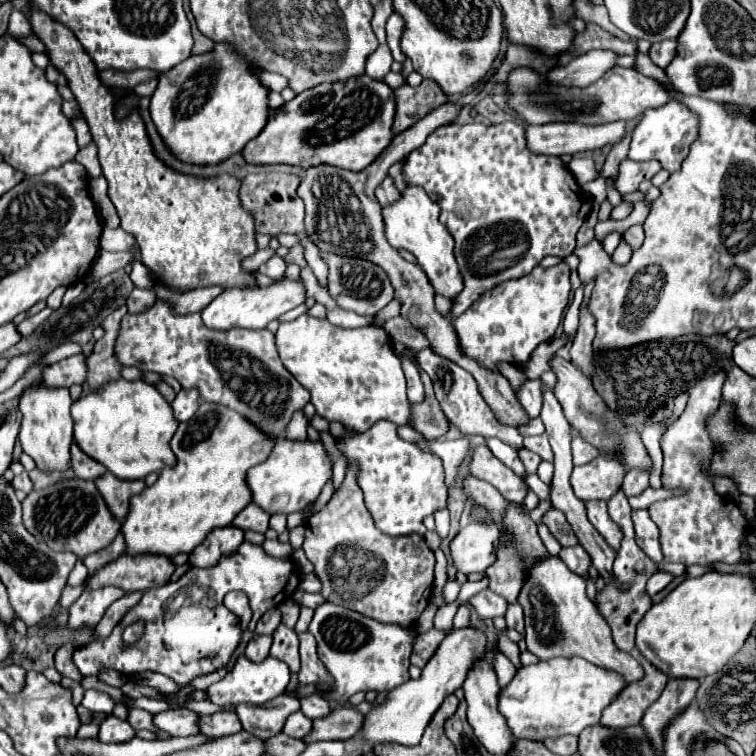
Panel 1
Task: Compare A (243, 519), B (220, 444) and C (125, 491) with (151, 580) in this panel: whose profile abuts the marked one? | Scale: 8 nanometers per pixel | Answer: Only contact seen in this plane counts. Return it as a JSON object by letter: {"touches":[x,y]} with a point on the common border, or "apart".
{"A":"apart","B":{"touches":[148,554]},"C":"apart"}

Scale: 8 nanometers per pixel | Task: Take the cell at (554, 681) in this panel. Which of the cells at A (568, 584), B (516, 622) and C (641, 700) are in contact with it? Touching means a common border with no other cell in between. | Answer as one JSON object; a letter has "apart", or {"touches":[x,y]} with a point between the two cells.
{"A":{"touches":[589,662]},"B":"apart","C":{"touches":[612,702]}}

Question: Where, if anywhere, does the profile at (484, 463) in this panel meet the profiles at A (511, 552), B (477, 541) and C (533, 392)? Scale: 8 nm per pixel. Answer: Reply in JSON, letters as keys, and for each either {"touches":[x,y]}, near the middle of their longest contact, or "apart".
{"A":{"touches":[515,502]},"B":"apart","C":"apart"}

